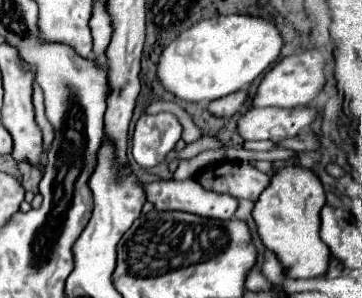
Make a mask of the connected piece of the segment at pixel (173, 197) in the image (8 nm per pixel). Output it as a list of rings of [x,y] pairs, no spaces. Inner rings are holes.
[[[193,179],[145,183],[143,191],[147,195],[147,201],[151,201],[159,211],[187,211],[225,221],[231,219],[239,207],[237,197],[207,191]]]

